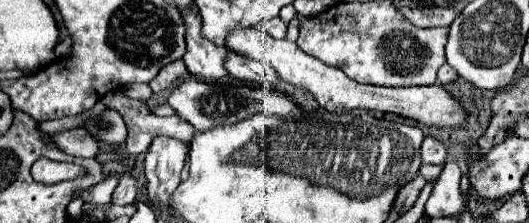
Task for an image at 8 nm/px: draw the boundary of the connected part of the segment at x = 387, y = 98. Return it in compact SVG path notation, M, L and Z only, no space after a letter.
M244 29L236 31L226 39L226 47L246 55L250 59L256 59L260 63L268 63L284 81L308 89L322 109L330 113L342 113L342 111L354 111L354 109L378 109L396 113L400 117L416 119L424 125L436 125L444 127L448 131L454 131L466 121L464 109L448 95L440 85L428 85L428 87L378 87L378 85L364 85L350 77L346 77L340 69L324 65L320 59L310 57L304 53L296 43L292 41L276 41L270 35L258 31L258 29Z

